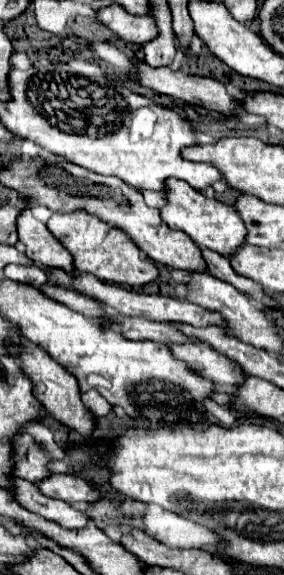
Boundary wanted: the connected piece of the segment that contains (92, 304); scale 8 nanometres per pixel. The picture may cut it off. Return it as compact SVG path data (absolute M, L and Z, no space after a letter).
M46 286L44 288L44 294L50 296L52 300L56 302L62 302L66 304L68 308L76 310L76 312L84 312L84 316L90 316L90 318L102 318L102 316L108 316L106 310L92 298L88 296L80 296L78 292L74 290L66 290L66 288L56 288L56 286Z

